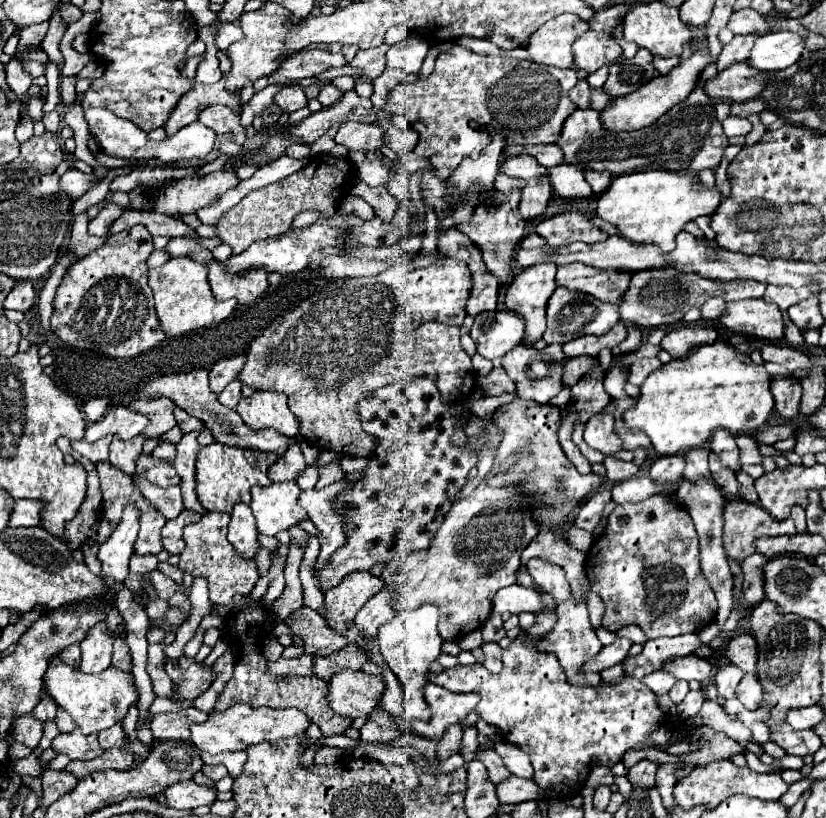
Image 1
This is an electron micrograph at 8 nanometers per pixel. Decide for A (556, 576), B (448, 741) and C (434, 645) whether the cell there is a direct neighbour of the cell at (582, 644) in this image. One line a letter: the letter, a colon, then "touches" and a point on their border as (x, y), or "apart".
A: touches (564, 600)
B: apart
C: apart

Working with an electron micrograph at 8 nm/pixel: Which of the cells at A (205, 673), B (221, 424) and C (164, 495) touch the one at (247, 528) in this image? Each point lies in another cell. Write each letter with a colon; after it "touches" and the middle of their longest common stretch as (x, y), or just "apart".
A: apart
B: apart
C: apart

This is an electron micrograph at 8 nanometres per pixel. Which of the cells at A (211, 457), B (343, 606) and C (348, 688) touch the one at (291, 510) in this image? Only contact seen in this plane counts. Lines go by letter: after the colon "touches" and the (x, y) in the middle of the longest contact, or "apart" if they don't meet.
A: touches (257, 485)
B: apart
C: apart

